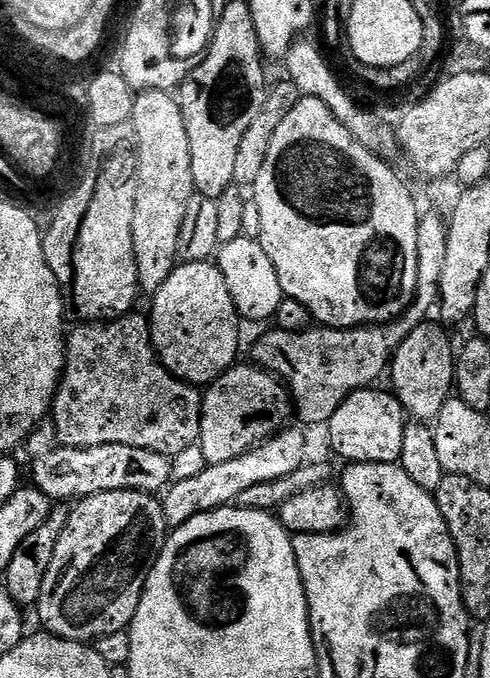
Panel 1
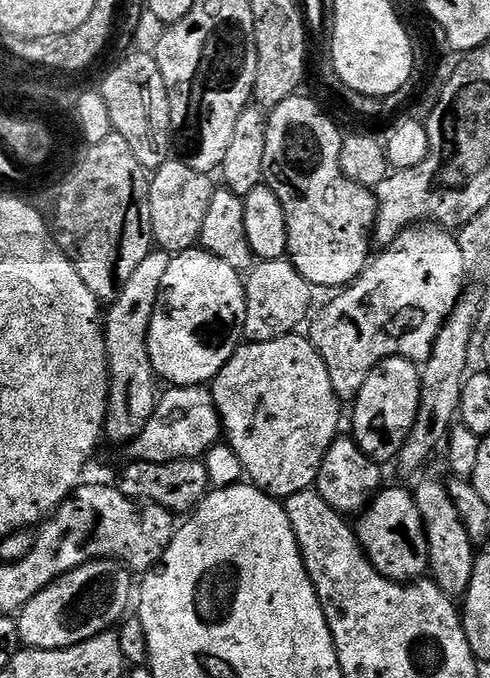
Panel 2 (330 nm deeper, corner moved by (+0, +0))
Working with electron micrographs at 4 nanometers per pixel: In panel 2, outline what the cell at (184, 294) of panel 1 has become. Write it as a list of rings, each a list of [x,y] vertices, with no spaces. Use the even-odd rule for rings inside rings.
[[[197,246],[173,255],[150,322],[148,349],[152,369],[161,381],[178,388],[207,385],[230,362],[244,340],[245,277],[214,254]]]

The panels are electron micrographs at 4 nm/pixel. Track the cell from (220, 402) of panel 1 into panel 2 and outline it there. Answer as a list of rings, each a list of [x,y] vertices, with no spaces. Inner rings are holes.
[[[293,334],[282,338],[274,338],[274,342],[241,343],[240,347],[236,349],[236,353],[230,358],[230,362],[226,362],[226,366],[222,366],[222,370],[210,384],[210,391],[220,415],[223,435],[226,437],[226,442],[234,450],[234,454],[238,454],[238,458],[242,458],[245,477],[268,496],[277,498],[293,496],[315,485],[318,470],[322,466],[322,458],[326,458],[326,450],[330,450],[330,446],[335,442],[338,433],[341,431],[340,407],[342,407],[342,401],[334,390],[334,382],[330,382],[330,370],[326,370],[326,362],[322,362],[322,358],[316,347],[312,345],[311,339],[307,335],[300,335]]]

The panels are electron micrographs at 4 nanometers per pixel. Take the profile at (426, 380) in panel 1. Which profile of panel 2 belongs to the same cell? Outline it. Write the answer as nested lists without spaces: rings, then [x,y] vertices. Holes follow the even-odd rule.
[[[392,356],[389,360],[382,361],[366,378],[362,390],[356,395],[354,401],[356,409],[352,412],[352,429],[350,429],[350,432],[356,444],[370,459],[377,462],[385,462],[384,460],[392,462],[395,461],[396,455],[402,450],[418,414],[420,374],[421,369],[413,361],[406,359],[405,356]]]

